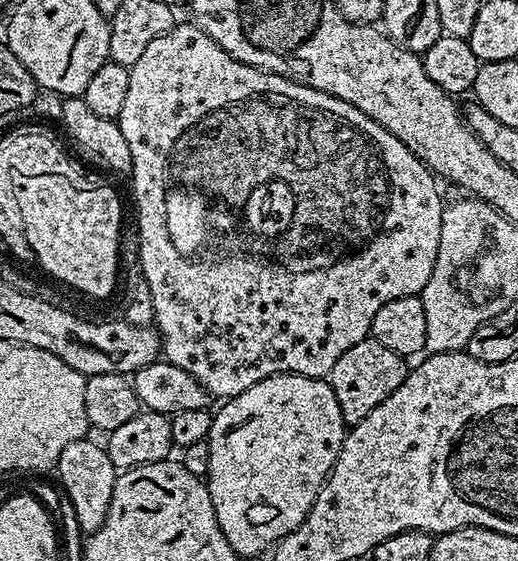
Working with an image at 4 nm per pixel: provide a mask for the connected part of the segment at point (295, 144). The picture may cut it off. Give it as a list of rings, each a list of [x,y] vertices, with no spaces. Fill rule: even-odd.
[[[174,24],[167,32],[163,32],[163,36],[151,40],[151,44],[147,44],[143,56],[139,56],[139,60],[135,60],[135,64],[129,67],[131,84],[127,84],[127,97],[123,104],[123,112],[119,112],[117,117],[123,137],[127,140],[127,145],[131,147],[133,202],[137,205],[137,238],[141,241],[139,268],[147,280],[147,288],[151,288],[153,322],[157,333],[161,335],[161,354],[164,361],[175,364],[175,368],[183,368],[183,372],[189,372],[191,376],[195,376],[195,380],[199,380],[202,388],[217,400],[228,400],[239,396],[239,392],[247,392],[247,388],[251,388],[251,384],[259,384],[259,380],[267,380],[276,374],[302,374],[308,378],[325,378],[331,372],[331,368],[335,368],[335,360],[339,360],[339,356],[343,356],[343,352],[347,352],[347,348],[355,348],[355,344],[370,337],[371,320],[375,320],[375,312],[379,312],[379,308],[383,308],[383,304],[388,304],[390,300],[399,300],[403,296],[420,295],[427,280],[431,280],[431,272],[435,268],[435,256],[439,256],[439,232],[441,231],[443,209],[441,194],[437,191],[438,179],[433,171],[424,162],[420,162],[398,138],[391,136],[391,132],[387,132],[387,128],[383,128],[378,122],[371,120],[363,112],[359,112],[359,108],[355,108],[344,102],[343,99],[331,96],[327,92],[317,90],[313,86],[305,86],[302,82],[292,82],[290,78],[285,78],[282,74],[269,74],[266,70],[243,64],[232,58],[223,48],[219,48],[219,44],[215,44],[215,40],[211,40],[211,36],[207,36],[207,32],[203,32],[195,24],[188,25]]]

